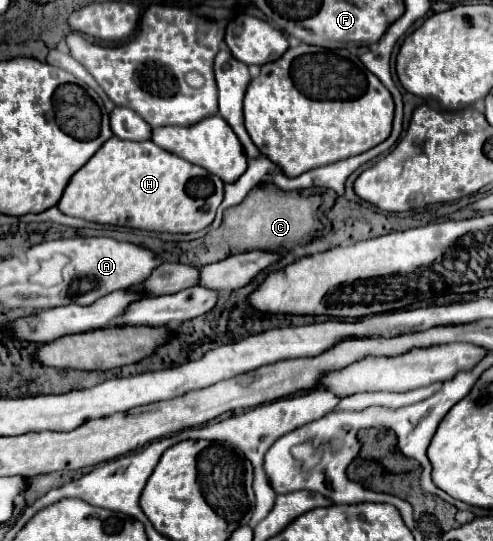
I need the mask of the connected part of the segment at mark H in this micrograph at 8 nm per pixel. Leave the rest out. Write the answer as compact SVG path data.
M112 136L68 182L64 194L58 202L58 210L100 224L116 224L116 226L132 226L154 232L170 232L170 234L188 234L200 232L212 224L216 208L220 206L224 196L224 182L208 174L202 166L190 164L180 156L166 152L156 146L152 140L146 142L124 142Z

